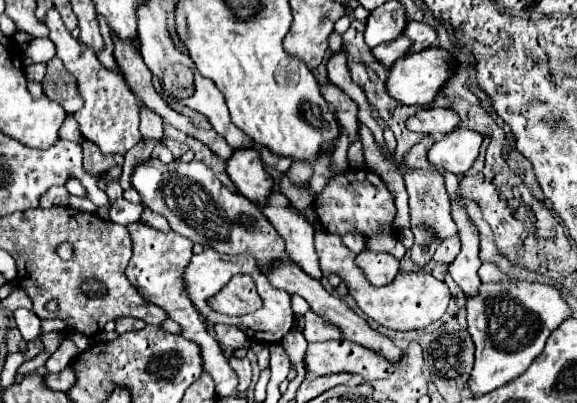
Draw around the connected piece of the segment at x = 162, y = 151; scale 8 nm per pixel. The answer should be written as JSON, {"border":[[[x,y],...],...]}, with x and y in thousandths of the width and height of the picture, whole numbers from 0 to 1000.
{"border":[[[284,357],[270,360],[262,390],[277,397],[284,407],[293,407],[298,397],[302,397],[296,375]]]}

